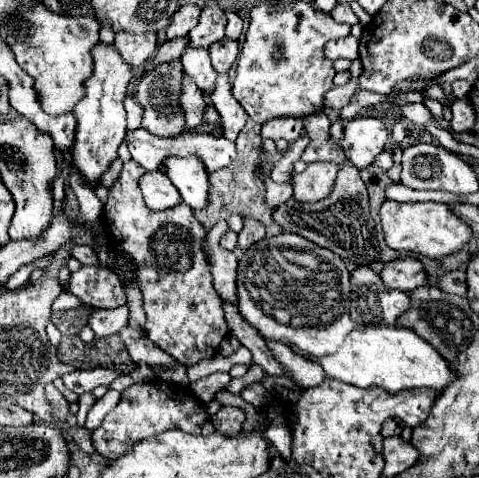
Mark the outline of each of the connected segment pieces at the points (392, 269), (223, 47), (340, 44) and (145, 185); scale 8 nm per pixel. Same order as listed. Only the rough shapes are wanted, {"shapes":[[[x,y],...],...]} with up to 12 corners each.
{"shapes":[[[419,259],[385,263],[381,279],[389,289],[409,293],[427,285]],[[231,39],[209,47],[213,69],[223,75],[235,65],[239,43]],[[353,35],[329,41],[325,57],[357,59],[357,39]],[[161,171],[139,179],[145,205],[163,211],[181,203],[179,191]]]}

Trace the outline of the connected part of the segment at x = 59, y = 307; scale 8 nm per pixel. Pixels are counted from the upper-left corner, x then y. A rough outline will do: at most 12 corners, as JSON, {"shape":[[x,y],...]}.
{"shape":[[61,293],[51,305],[53,311],[67,311],[85,305]]}

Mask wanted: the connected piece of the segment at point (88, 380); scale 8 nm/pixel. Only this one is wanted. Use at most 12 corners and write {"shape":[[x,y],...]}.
{"shape":[[111,369],[75,371],[63,383],[75,395],[109,385]]}

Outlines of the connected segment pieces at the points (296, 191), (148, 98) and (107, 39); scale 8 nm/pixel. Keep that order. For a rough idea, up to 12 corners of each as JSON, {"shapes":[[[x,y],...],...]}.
{"shapes":[[[309,163],[293,175],[293,197],[315,203],[329,197],[339,167]],[[181,59],[157,65],[137,85],[141,127],[183,133]],[[108,19],[99,21],[100,42],[113,45],[115,33]]]}

